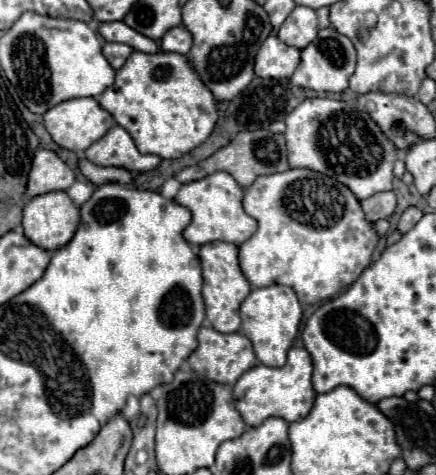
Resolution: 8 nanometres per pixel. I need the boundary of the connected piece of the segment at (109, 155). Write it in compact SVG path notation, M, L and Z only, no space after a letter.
M114 125L100 141L96 141L92 147L84 151L84 157L96 165L112 165L112 167L124 167L128 171L150 171L158 167L162 161L158 155L140 153L132 135L120 127Z

